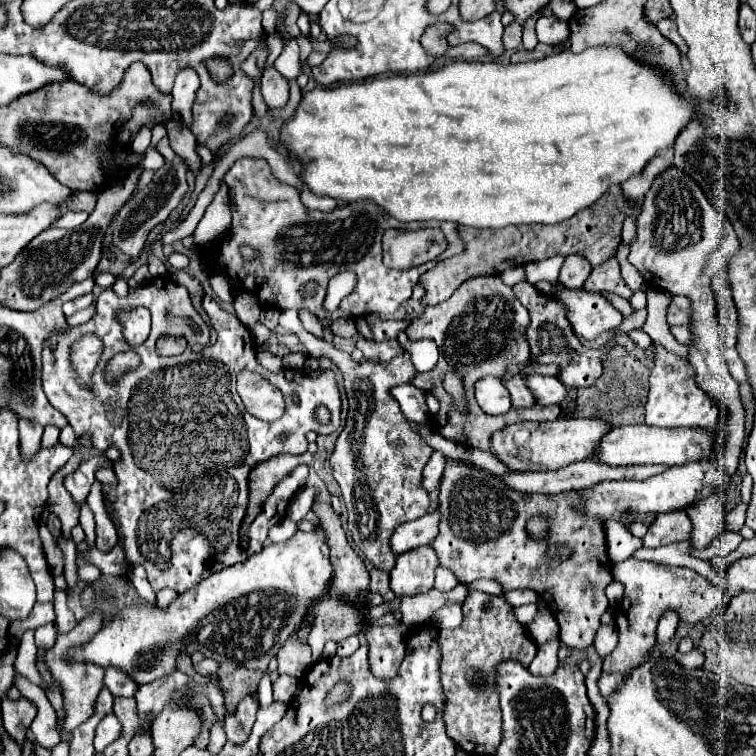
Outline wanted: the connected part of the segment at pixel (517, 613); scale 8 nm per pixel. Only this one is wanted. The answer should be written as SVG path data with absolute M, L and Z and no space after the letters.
M527 604L527 606L517 606L517 608L511 608L513 616L521 622L521 624L527 624L533 620L535 612L537 612L537 606L535 604Z

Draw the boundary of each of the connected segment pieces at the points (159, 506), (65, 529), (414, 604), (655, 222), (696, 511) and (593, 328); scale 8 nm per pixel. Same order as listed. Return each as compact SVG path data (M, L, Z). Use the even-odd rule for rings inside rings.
M155 278L147 286L129 290L125 298L117 298L113 290L105 290L97 302L97 314L87 324L69 328L67 334L51 336L43 350L43 390L51 406L67 416L77 434L89 432L94 448L105 452L109 446L117 446L121 452L121 458L113 462L117 484L103 484L103 498L117 536L123 540L127 564L143 566L155 592L171 588L183 594L211 572L243 562L259 552L269 528L285 518L291 496L305 486L307 466L297 466L275 486L273 494L265 501L263 514L249 526L247 550L241 550L239 526L249 502L249 472L259 462L281 452L305 454L305 436L309 430L324 435L324 430L331 430L331 426L337 430L341 422L341 394L333 370L305 372L289 368L271 372L257 364L255 346L249 346L251 334L235 314L225 312L207 294L203 308L217 332L217 346L205 346L209 343L210 328L192 305L187 288L173 280ZM129 306L145 306L153 316L151 334L139 346L125 342L123 326L117 318L119 310ZM189 324L198 326L202 334L193 333ZM87 334L95 334L103 342L103 354L93 370L91 388L75 380L77 372L69 364L71 344ZM163 334L184 337L188 343L185 352L173 358L157 356L155 342ZM195 342L205 348L193 352ZM131 348L141 356L139 368L125 374L117 384L107 384L104 376L107 360ZM243 368L265 374L265 378L283 392L287 410L281 420L265 422L245 410L235 390L237 372ZM319 404L331 410L331 422L327 426L313 420L313 412Z
M77 454L71 456L71 460L51 478L49 482L49 498L47 498L47 506L51 512L55 512L61 520L61 534L67 542L71 542L71 528L79 524L79 504L73 500L73 496L65 490L63 486L63 478L67 474L71 474L79 464L77 464Z
M457 584L451 592L443 594L439 590L431 590L427 594L419 594L419 596L403 596L403 598L395 598L393 602L383 602L379 606L371 606L367 612L367 622L385 616L387 612L395 612L401 610L403 614L403 624L413 628L419 624L425 624L425 620L429 620L443 604L447 602L463 602L467 596L467 588L463 584Z
M675 166L655 178L651 190L645 194L643 212L637 218L637 240L631 244L629 262L641 272L645 286L665 290L673 296L685 296L691 300L691 334L689 362L693 364L699 388L727 410L719 420L719 448L715 456L723 470L733 474L737 470L741 446L743 446L743 424L745 412L739 400L739 384L731 378L725 358L721 358L721 334L717 324L717 302L711 282L721 274L723 266L739 252L739 238L725 218L725 212L713 208L701 188L679 172ZM721 213L721 214L719 214ZM649 274L649 276L647 276Z
M715 492L709 500L701 500L699 504L687 508L687 514L693 522L691 544L697 550L703 550L711 544L711 540L723 530L723 516L725 516L725 498L723 492Z
M563 290L563 302L569 304L569 318L573 330L583 340L595 340L601 332L613 330L623 316L599 294L585 290Z

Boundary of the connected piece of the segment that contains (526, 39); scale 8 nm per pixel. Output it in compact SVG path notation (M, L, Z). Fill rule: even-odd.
M547 8L545 10L541 10L541 12L537 12L537 14L533 14L529 20L527 20L527 24L523 24L523 46L525 46L525 50L533 50L535 46L537 46L537 38L533 38L533 24L539 20L539 16L543 16L547 12Z

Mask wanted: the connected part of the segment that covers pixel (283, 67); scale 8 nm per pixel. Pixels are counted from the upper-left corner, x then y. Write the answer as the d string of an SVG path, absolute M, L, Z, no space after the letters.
M293 38L293 40L289 40L289 42L285 44L283 54L275 60L275 68L277 68L279 74L285 76L285 78L295 78L295 76L299 76L301 66L299 66L299 42L297 42L297 38Z

